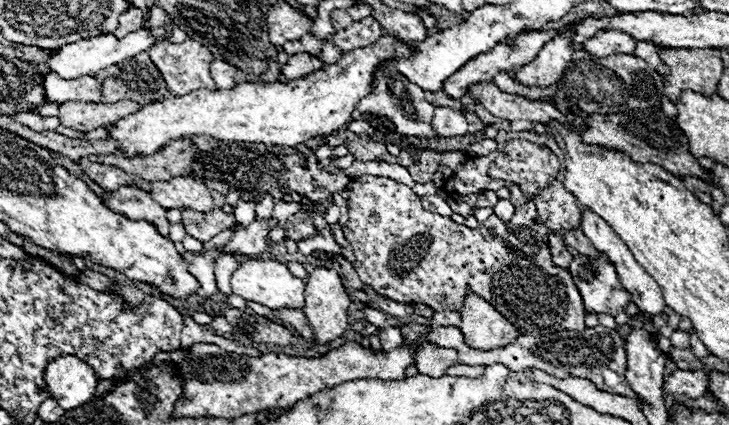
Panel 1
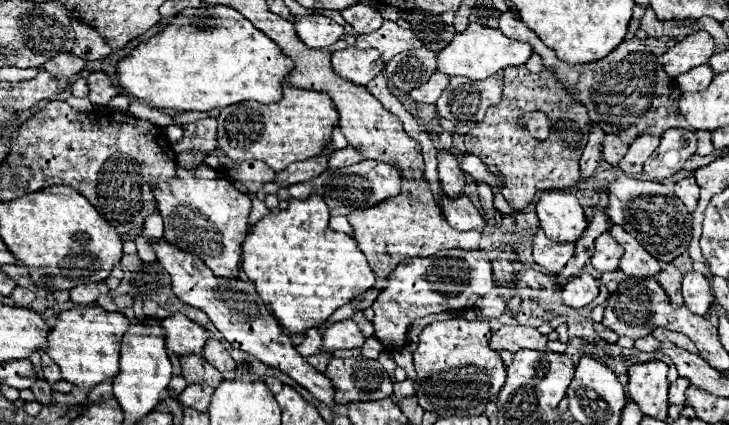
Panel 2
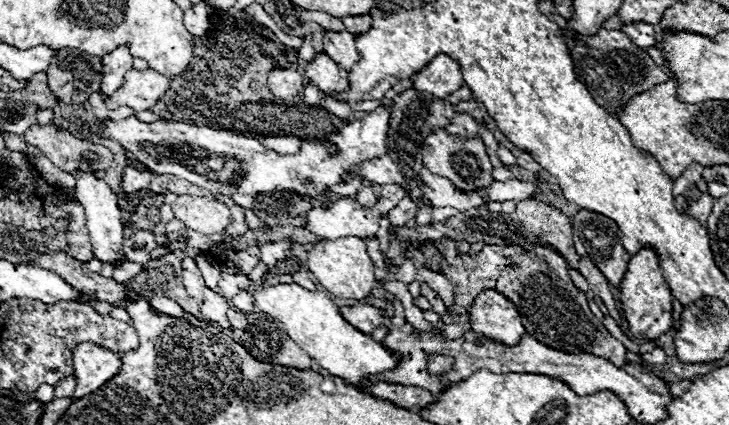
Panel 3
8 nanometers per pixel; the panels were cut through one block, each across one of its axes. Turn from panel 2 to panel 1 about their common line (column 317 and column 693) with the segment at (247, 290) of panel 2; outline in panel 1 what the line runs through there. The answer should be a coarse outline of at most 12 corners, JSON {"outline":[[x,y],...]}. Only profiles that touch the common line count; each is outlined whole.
{"outline":[[674,370],[664,392],[700,398],[708,392],[708,372]]}

